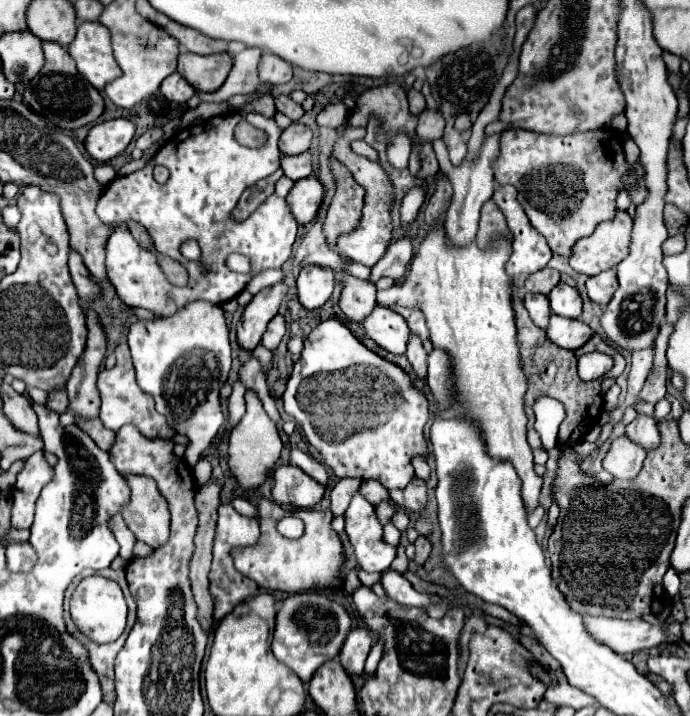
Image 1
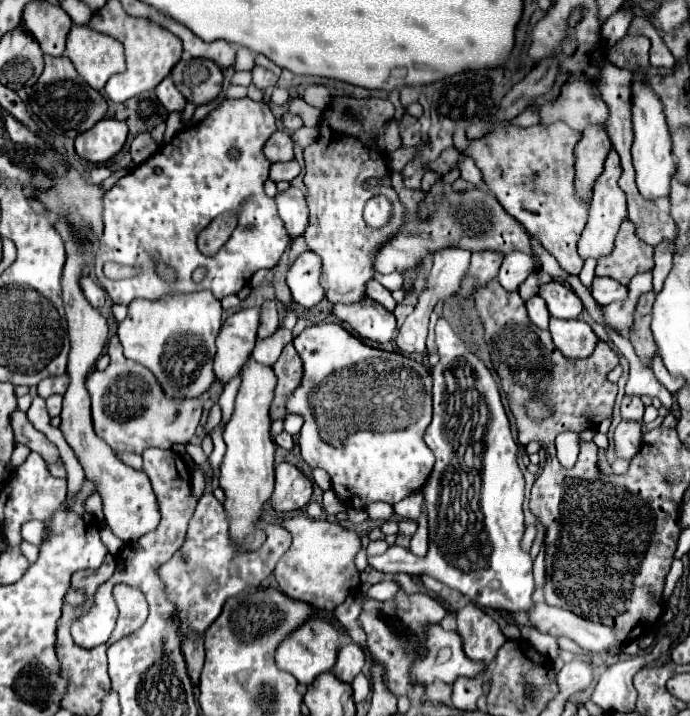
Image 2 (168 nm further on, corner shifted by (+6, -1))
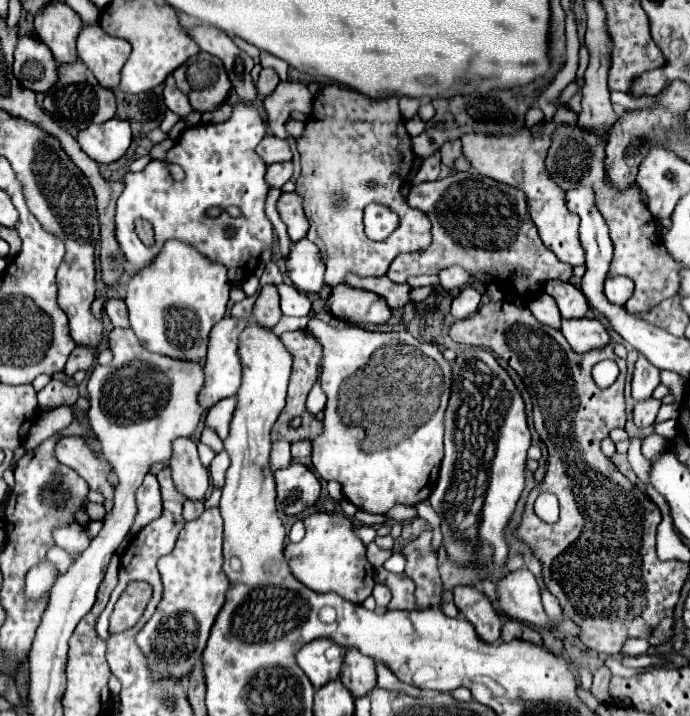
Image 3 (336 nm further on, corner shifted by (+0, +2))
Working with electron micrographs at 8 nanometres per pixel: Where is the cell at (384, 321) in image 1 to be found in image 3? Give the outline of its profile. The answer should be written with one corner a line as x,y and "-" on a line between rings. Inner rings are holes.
336,286
332,288
330,298
326,300
328,310
350,324
386,324
392,316
390,306
384,298
378,294
372,294
368,290
352,288
352,286

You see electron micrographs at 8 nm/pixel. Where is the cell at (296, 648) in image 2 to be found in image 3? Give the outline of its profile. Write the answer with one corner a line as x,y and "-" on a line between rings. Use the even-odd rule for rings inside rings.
316,638
296,652
296,664
304,670
314,688
336,680
342,660
342,646
330,638

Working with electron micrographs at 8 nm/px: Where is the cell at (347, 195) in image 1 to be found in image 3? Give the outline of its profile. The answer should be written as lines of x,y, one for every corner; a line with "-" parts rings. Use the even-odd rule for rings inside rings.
340,86
322,88
314,98
314,108
306,122
304,134
298,138
298,152
302,160
302,174
296,180
296,192
304,198
304,212
310,220
310,230
306,238
320,248
322,260
326,264
328,286
344,284
344,276
348,272
354,272
358,276
384,276
390,262
398,254
418,252
430,246
432,224
428,216
418,208
412,208
400,194
400,188
412,170
414,152
410,148
410,136
404,128
404,118
398,110
398,96
368,98
360,92
-
370,180
376,180
376,188
368,188
-
370,202
386,204
400,214
400,226
384,242
372,242
364,234
362,212

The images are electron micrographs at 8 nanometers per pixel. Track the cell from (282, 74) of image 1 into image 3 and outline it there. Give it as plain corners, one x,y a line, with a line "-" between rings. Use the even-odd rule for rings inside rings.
262,68
260,72
260,80
258,80
258,94
262,98
266,98
268,94
272,94
276,90
276,86
280,84
278,74
272,68

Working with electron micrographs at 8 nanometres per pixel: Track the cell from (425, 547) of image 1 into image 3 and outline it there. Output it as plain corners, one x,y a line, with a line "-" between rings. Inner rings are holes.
426,528
404,550
408,560
404,574
416,584
416,600
422,608
438,608
442,600
442,582
437,566
437,553
432,548
432,528

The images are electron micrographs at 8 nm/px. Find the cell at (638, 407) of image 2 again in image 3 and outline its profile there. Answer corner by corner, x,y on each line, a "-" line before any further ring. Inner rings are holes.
640,356
636,362
634,376
632,376
632,398
636,402
652,398
652,392
656,390
658,384
660,384
658,368
654,368
644,356

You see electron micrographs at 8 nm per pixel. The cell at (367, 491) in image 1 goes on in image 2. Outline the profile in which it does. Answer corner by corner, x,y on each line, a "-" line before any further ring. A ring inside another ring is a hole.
372,503
366,507
366,513
372,521
388,521
394,515
394,509
388,503

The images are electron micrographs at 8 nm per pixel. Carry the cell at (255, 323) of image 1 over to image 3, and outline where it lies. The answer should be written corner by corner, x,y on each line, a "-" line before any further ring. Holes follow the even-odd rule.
226,316
224,320
220,320
210,334
210,344
208,344
208,360
204,364
204,388
200,392
200,404
208,410
212,408
216,402
220,402
222,398
234,396
238,392
240,386
240,378
242,378
242,364
238,358
238,338
240,332
248,326
246,318
234,318
234,316

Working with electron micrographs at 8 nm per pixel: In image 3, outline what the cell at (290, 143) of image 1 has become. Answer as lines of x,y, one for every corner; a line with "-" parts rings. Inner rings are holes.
268,134
258,146
256,146
258,156
266,162
266,164
276,164
276,162
288,162
292,160
292,152
286,140
276,138
272,134

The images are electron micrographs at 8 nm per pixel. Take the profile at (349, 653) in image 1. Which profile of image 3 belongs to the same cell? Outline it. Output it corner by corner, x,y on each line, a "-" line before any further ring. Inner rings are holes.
348,648
344,656
340,680
354,694
354,698
370,694
370,690
376,686
374,660
370,656
364,656
356,648

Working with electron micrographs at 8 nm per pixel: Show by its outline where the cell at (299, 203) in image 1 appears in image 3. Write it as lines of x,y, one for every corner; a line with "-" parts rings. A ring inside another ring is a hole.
296,192
282,194
280,200
278,200
280,218
282,218
284,224
288,226
288,236
290,236
292,242
298,242
298,240
306,238
306,232
308,232
308,228
310,228
302,204
304,204
304,200
302,200

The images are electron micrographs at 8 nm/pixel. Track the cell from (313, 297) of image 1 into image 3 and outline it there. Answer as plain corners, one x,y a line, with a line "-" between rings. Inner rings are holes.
302,238
290,248
288,260
288,276
294,282
294,286
300,292
306,294
320,294
324,286
324,262
320,258
320,250
316,250
316,244

